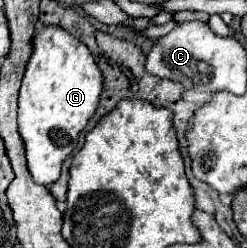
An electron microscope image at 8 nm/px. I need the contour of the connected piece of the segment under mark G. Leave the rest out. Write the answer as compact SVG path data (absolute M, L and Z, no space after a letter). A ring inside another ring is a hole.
M43 28L41 32L35 34L33 54L27 64L23 84L21 84L21 94L19 94L19 132L25 142L29 172L37 184L51 186L59 180L63 160L77 148L79 134L95 114L101 92L103 92L103 74L97 68L85 44L69 36L69 32L65 32L63 28Z

